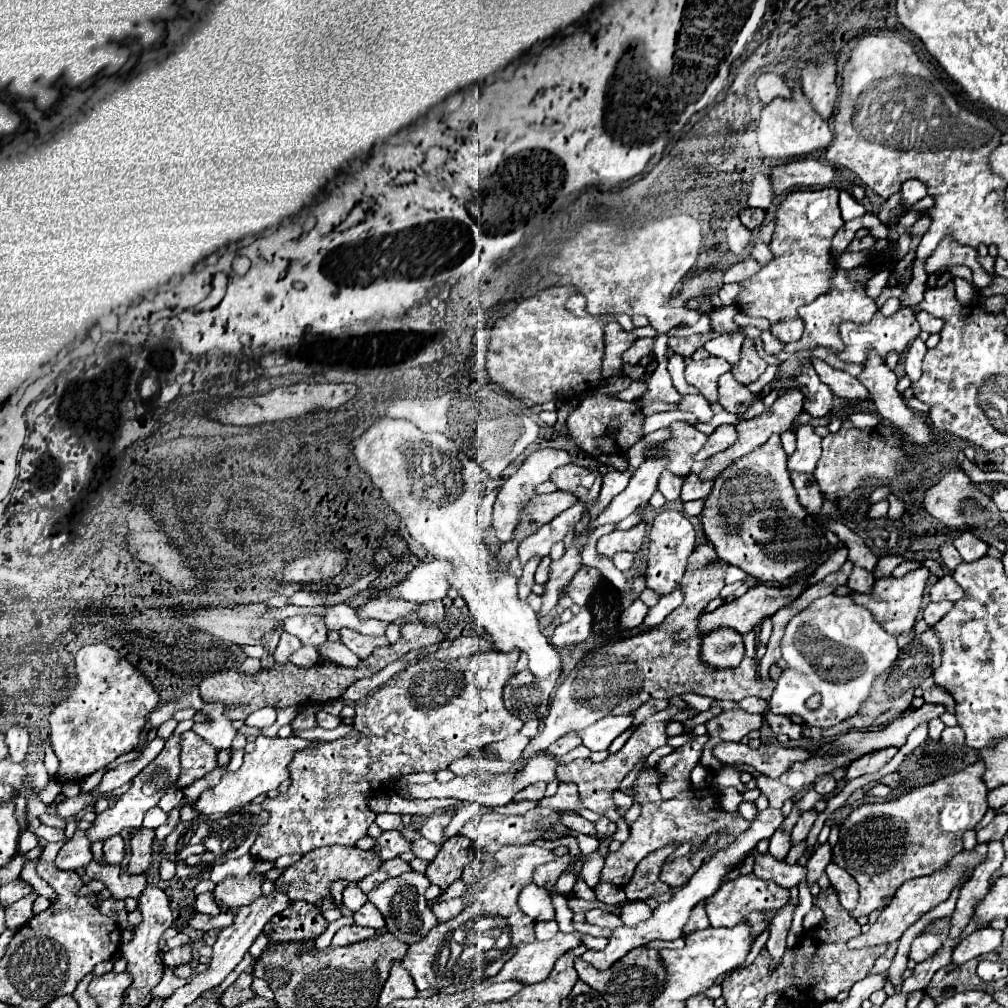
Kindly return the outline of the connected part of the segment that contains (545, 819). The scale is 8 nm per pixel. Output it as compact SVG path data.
M536 806L522 816L504 816L500 812L486 812L482 816L472 818L466 826L462 826L462 830L458 834L468 836L480 848L484 848L488 854L496 854L502 846L510 846L510 844L530 846L530 844L534 844L534 840L558 840L558 838L564 838L564 836L572 834L572 830L562 824L562 814L560 812L556 812L552 808Z

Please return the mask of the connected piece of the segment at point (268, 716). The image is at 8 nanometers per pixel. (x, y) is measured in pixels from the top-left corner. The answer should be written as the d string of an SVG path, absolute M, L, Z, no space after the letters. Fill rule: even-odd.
M272 708L256 710L246 718L246 726L256 726L256 728L266 728L266 726L272 726L274 722L276 722L276 710Z

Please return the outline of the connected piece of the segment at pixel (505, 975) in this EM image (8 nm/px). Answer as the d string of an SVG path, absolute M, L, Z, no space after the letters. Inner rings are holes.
M558 932L550 940L534 940L530 944L516 946L516 954L502 966L502 970L490 980L520 980L524 984L534 984L544 980L554 962L568 950L582 944L582 932Z

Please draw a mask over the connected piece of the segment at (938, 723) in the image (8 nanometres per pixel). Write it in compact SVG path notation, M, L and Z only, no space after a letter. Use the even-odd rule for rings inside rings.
M934 718L928 722L928 737L930 741L938 742L945 727L945 724L940 720L940 718Z

